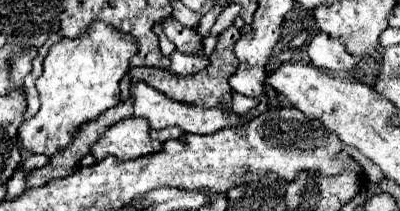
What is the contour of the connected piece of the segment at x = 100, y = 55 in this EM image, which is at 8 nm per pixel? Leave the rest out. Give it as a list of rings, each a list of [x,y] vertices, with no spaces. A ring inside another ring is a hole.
[[[96,20],[78,38],[74,38],[74,40],[64,38],[64,40],[56,42],[50,48],[50,52],[44,60],[44,72],[36,82],[36,88],[40,94],[40,110],[34,118],[22,122],[22,126],[18,130],[22,146],[32,154],[44,154],[44,156],[54,156],[60,148],[68,146],[82,124],[98,118],[102,112],[106,112],[108,108],[112,108],[120,102],[120,80],[128,72],[130,58],[136,52],[138,52],[138,44],[132,40],[130,34],[114,32],[114,28],[110,24],[96,22]]]

